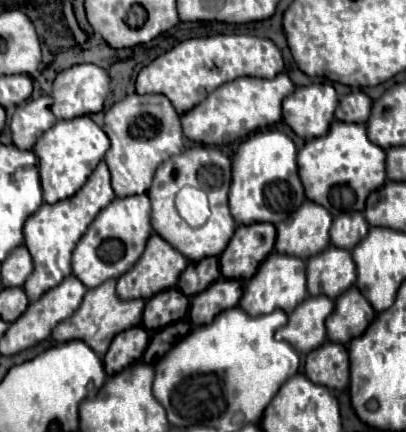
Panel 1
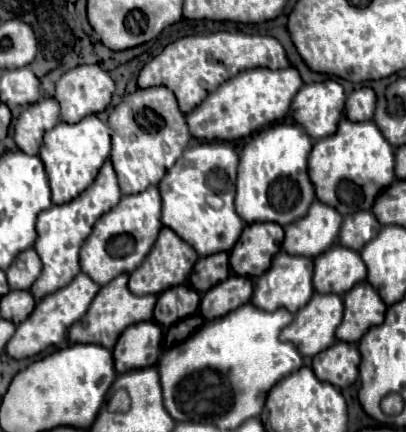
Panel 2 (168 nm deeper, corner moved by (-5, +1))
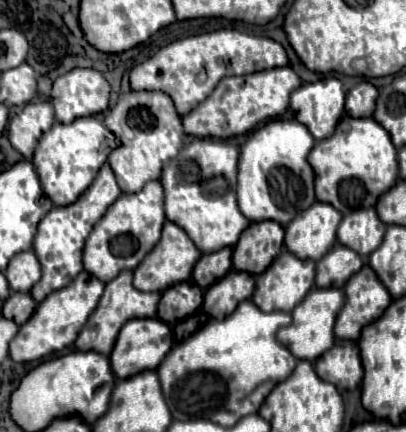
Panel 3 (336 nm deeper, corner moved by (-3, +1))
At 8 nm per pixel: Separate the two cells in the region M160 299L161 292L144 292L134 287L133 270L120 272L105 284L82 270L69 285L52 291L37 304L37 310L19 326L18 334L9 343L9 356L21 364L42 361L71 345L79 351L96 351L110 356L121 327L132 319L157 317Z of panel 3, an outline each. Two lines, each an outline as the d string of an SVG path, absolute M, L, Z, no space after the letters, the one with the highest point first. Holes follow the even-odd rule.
M86 270L78 273L70 281L69 285L52 291L44 300L37 304L37 310L26 321L19 326L19 331L9 343L9 356L14 362L25 364L31 361L42 361L53 357L66 347L70 347L78 338L82 326L90 318L90 314L96 310L96 306L104 294L105 284L98 277Z
M133 270L120 272L116 278L105 283L104 294L96 306L96 310L90 314L90 318L82 326L73 346L79 351L96 351L110 356L121 327L132 319L157 317L160 299L161 292L144 292L134 287Z

